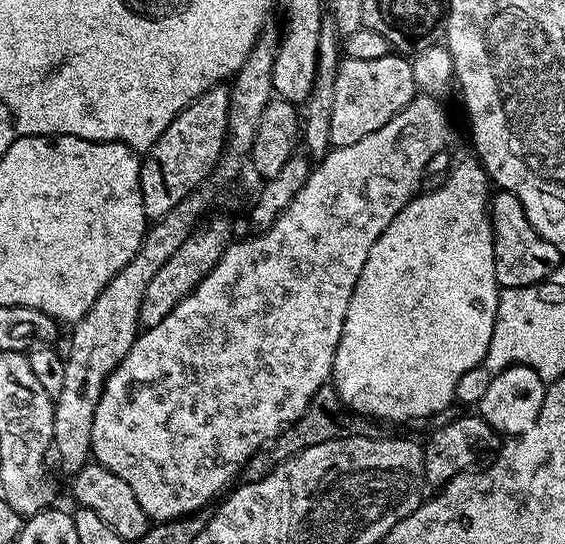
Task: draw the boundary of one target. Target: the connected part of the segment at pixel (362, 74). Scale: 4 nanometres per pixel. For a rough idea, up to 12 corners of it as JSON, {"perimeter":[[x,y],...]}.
{"perimeter":[[401,55],[337,66],[330,146],[351,147],[418,96]]}

